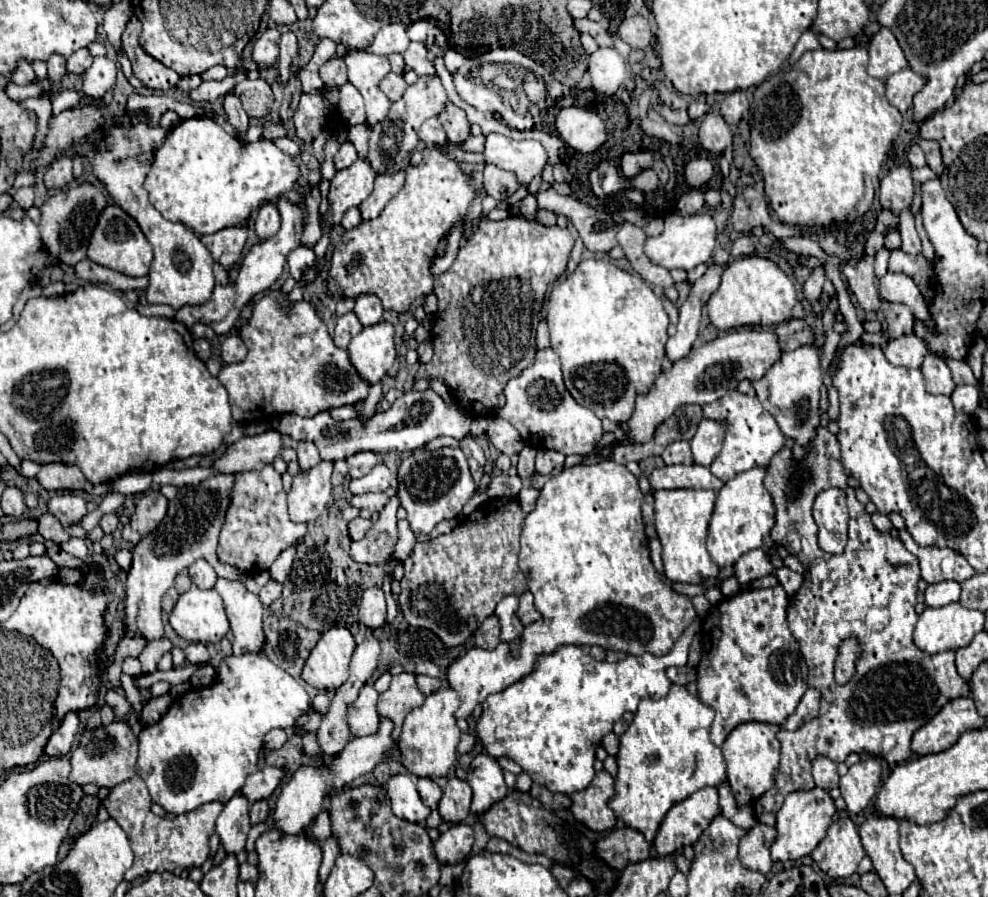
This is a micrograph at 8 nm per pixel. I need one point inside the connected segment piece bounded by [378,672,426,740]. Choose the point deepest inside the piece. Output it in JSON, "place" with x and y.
{"place":[403,695]}

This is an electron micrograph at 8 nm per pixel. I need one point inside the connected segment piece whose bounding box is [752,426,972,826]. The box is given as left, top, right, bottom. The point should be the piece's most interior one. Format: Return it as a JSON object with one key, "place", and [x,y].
{"place":[898,688]}

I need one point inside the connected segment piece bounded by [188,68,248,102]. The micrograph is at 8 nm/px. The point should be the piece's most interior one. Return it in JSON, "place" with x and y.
{"place":[207,91]}

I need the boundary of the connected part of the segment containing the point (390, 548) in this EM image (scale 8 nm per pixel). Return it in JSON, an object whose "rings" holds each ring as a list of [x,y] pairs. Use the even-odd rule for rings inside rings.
{"rings":[[[394,496],[384,510],[380,512],[378,522],[370,528],[365,537],[359,541],[352,542],[350,556],[356,562],[368,562],[378,564],[386,562],[394,554],[394,546],[398,542],[398,526],[396,526],[396,510],[398,510],[398,498]],[[380,524],[380,526],[376,526]]]}

